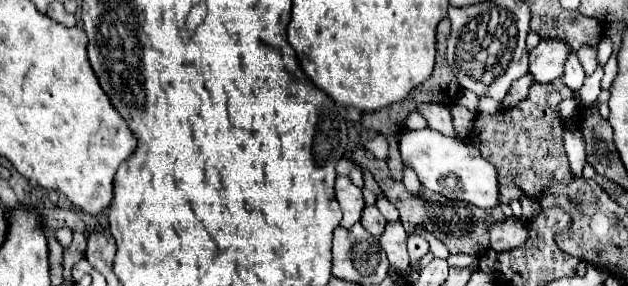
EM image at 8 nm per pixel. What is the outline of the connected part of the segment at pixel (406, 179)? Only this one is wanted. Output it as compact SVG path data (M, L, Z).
M403 165L403 185L411 191L411 193L417 193L419 191L419 179L415 177L415 173L411 171L411 169L407 169L405 165Z

